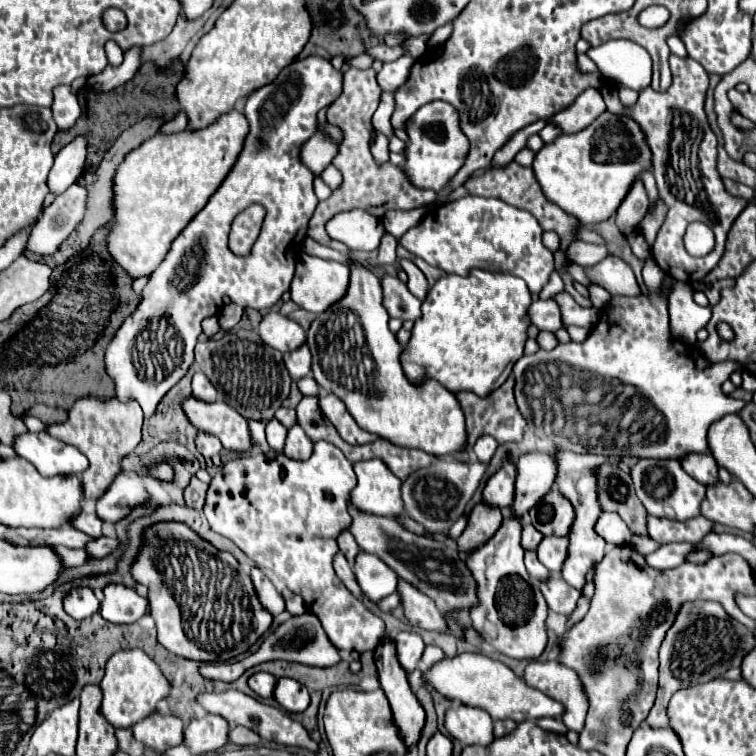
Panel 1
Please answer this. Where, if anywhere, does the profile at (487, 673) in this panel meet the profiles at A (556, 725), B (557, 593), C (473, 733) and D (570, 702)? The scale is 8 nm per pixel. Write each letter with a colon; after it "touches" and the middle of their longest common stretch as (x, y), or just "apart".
A: touches (547, 716)
B: apart
C: touches (477, 707)
D: touches (546, 695)

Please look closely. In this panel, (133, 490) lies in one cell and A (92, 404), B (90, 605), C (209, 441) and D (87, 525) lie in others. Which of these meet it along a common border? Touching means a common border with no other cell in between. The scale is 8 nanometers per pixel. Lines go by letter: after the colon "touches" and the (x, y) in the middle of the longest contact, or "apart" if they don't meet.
A: touches (109, 485)
B: apart
C: apart
D: touches (98, 516)

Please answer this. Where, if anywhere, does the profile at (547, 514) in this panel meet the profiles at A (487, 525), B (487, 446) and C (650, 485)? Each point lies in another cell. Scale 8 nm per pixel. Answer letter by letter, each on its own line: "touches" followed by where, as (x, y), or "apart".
A: apart
B: apart
C: apart

